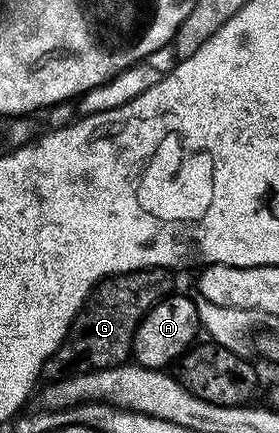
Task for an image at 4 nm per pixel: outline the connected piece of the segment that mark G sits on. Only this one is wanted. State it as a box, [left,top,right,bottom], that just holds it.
[43,267,173,381]

